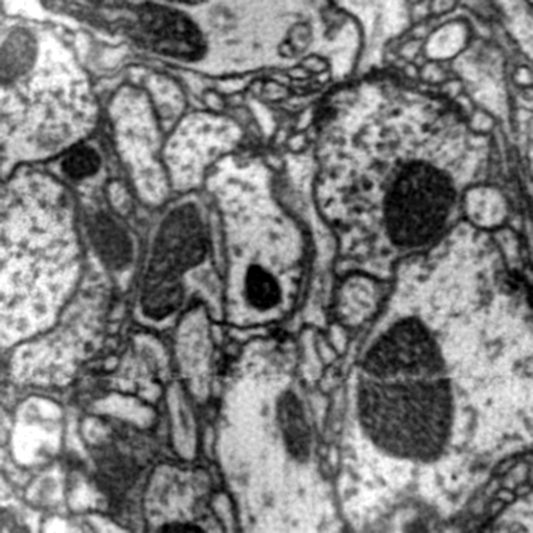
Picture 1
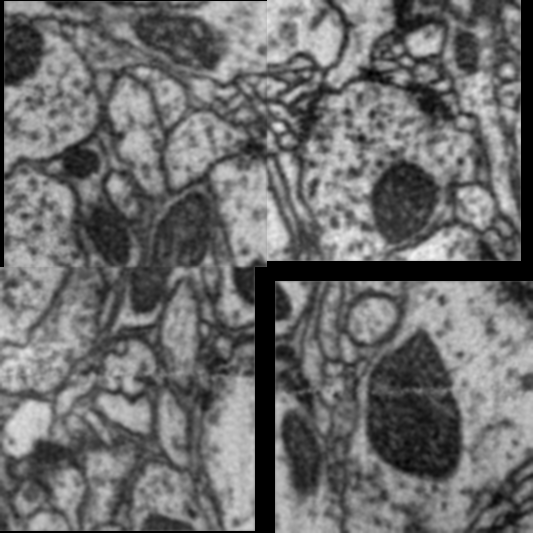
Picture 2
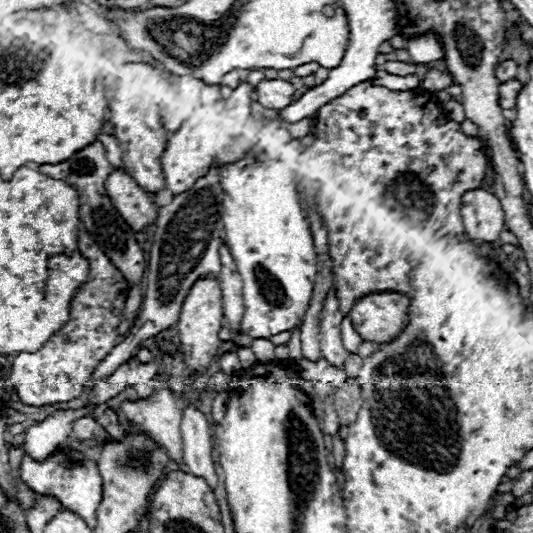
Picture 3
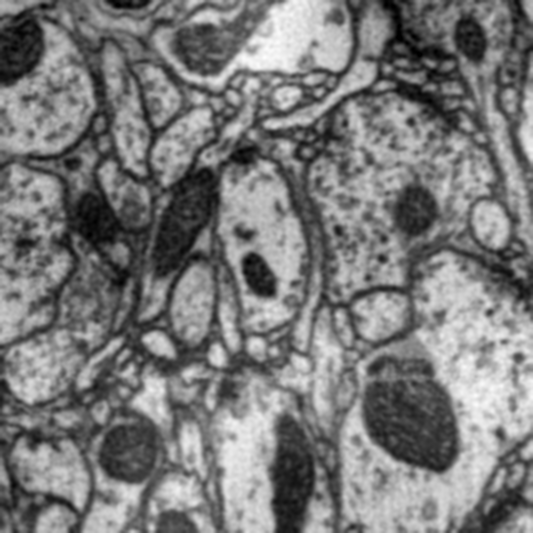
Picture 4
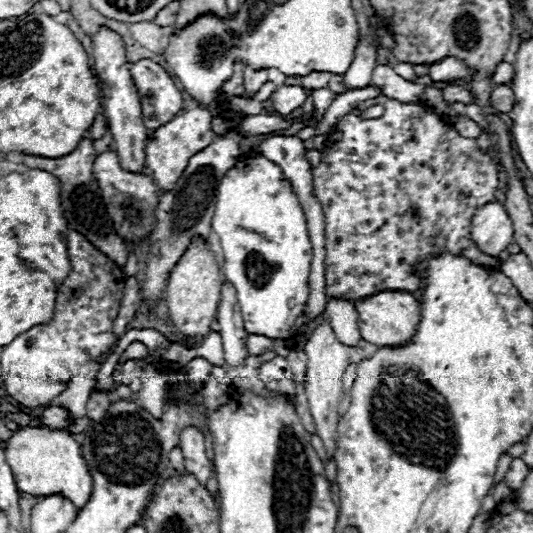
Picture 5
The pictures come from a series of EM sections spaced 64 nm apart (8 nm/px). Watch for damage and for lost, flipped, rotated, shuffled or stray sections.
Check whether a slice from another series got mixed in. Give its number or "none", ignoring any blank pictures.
none

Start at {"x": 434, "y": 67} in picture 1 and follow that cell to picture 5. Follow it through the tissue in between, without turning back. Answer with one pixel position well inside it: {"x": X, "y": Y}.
{"x": 452, "y": 93}

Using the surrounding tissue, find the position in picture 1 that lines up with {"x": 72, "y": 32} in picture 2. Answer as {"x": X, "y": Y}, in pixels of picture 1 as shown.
{"x": 69, "y": 32}

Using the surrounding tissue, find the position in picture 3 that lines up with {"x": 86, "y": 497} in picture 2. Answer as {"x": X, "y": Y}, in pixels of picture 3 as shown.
{"x": 106, "y": 504}

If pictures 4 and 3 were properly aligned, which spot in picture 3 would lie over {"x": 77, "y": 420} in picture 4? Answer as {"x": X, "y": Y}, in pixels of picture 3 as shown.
{"x": 85, "y": 425}

